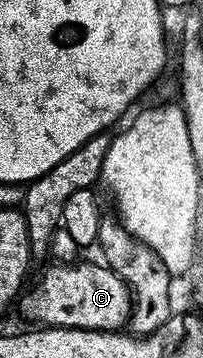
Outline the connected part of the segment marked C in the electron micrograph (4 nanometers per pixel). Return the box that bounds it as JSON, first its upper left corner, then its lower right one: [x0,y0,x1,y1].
[20,261,132,331]

